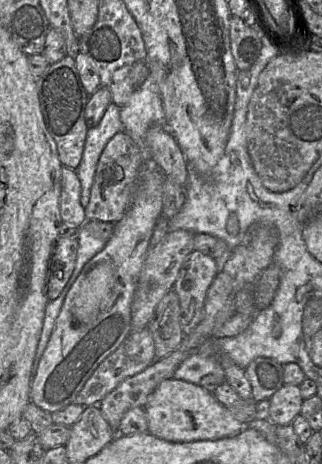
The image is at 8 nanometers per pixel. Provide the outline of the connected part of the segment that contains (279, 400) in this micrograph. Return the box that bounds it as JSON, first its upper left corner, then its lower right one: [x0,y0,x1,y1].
[269,384,303,425]

